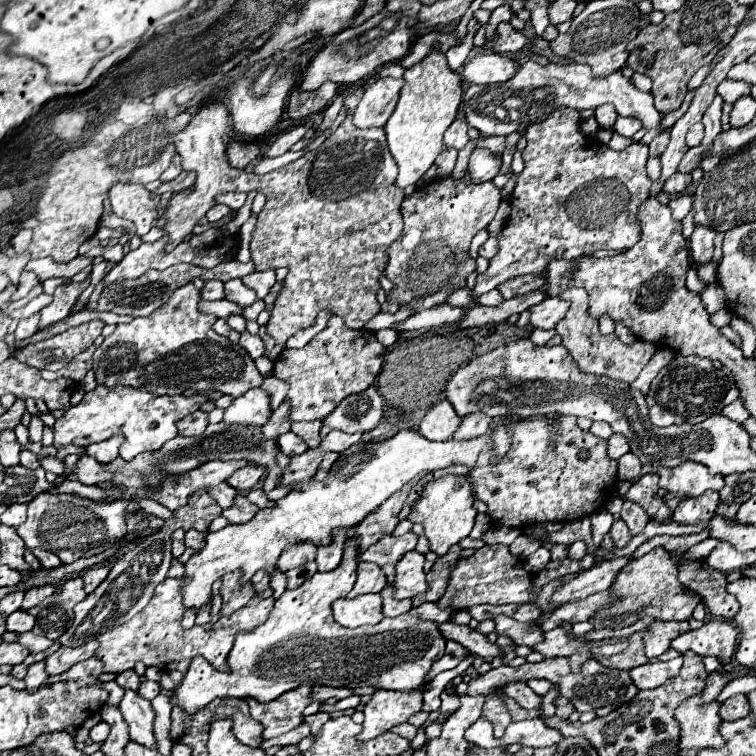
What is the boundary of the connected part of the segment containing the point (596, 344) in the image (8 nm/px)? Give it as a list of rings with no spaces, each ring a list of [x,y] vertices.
[[[583,288],[565,290],[561,294],[561,298],[571,300],[571,308],[569,308],[567,316],[555,326],[555,330],[561,336],[561,346],[565,346],[569,350],[569,354],[575,360],[575,364],[579,366],[579,370],[597,374],[597,376],[623,380],[623,382],[633,382],[639,376],[639,372],[643,370],[643,366],[651,360],[657,346],[651,342],[643,342],[643,340],[637,340],[633,344],[623,344],[615,334],[607,334],[607,336],[601,334],[597,320],[593,320],[587,312],[589,298]]]

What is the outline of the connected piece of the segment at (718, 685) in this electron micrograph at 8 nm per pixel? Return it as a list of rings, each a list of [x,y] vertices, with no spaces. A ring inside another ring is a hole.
[[[711,672],[709,678],[707,678],[707,686],[703,690],[703,702],[713,702],[721,694],[721,690],[727,686],[729,680],[731,680],[729,672],[725,672],[725,674]]]

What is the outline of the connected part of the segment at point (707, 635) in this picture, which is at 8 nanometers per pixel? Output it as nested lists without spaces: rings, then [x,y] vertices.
[[[709,620],[701,628],[689,630],[687,634],[677,636],[671,642],[671,648],[675,648],[681,654],[687,650],[693,650],[699,656],[715,656],[721,662],[729,662],[735,652],[737,636],[739,636],[739,630],[735,628],[733,622]]]

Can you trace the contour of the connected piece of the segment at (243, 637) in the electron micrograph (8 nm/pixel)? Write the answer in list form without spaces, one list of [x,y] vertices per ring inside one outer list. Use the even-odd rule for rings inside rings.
[[[347,540],[339,568],[331,572],[317,572],[305,580],[297,590],[285,590],[275,602],[269,618],[251,632],[239,632],[233,650],[229,652],[229,672],[219,672],[203,656],[193,658],[187,674],[173,690],[177,706],[195,714],[215,698],[255,698],[271,702],[287,690],[297,686],[345,686],[361,688],[375,686],[383,690],[423,690],[425,674],[431,664],[443,656],[445,638],[439,626],[431,620],[421,620],[413,614],[397,618],[383,618],[375,626],[343,628],[333,620],[331,604],[351,592],[357,570],[357,542]]]

